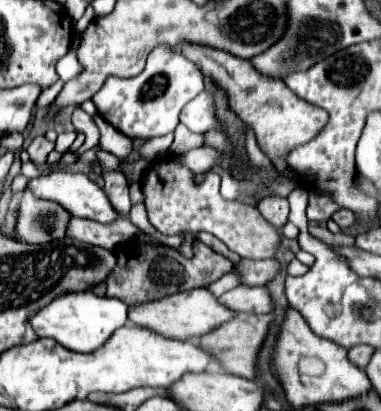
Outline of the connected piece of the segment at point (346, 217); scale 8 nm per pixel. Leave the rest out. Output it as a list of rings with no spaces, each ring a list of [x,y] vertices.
[[[340,209],[338,213],[334,213],[334,215],[332,215],[332,219],[340,225],[340,229],[342,229],[342,231],[346,231],[346,229],[350,229],[350,227],[354,225],[354,213],[352,213],[352,211],[348,211],[348,209]]]

